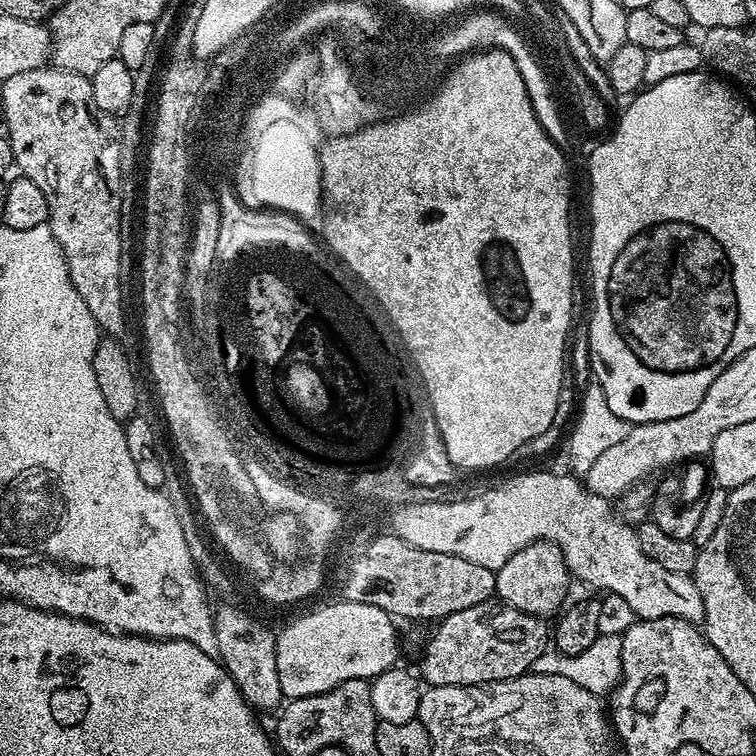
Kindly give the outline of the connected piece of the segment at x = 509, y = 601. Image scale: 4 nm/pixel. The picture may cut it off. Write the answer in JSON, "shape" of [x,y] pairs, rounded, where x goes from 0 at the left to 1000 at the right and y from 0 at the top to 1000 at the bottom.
{"shape":[[[708,714],[701,722],[685,728],[671,741],[665,749],[655,753],[656,758],[656,788],[675,804],[684,804],[702,815],[716,817],[734,816],[737,811],[747,803],[751,788],[751,767],[754,758],[746,735],[741,731],[741,725],[735,720],[728,718],[726,714]]]}

